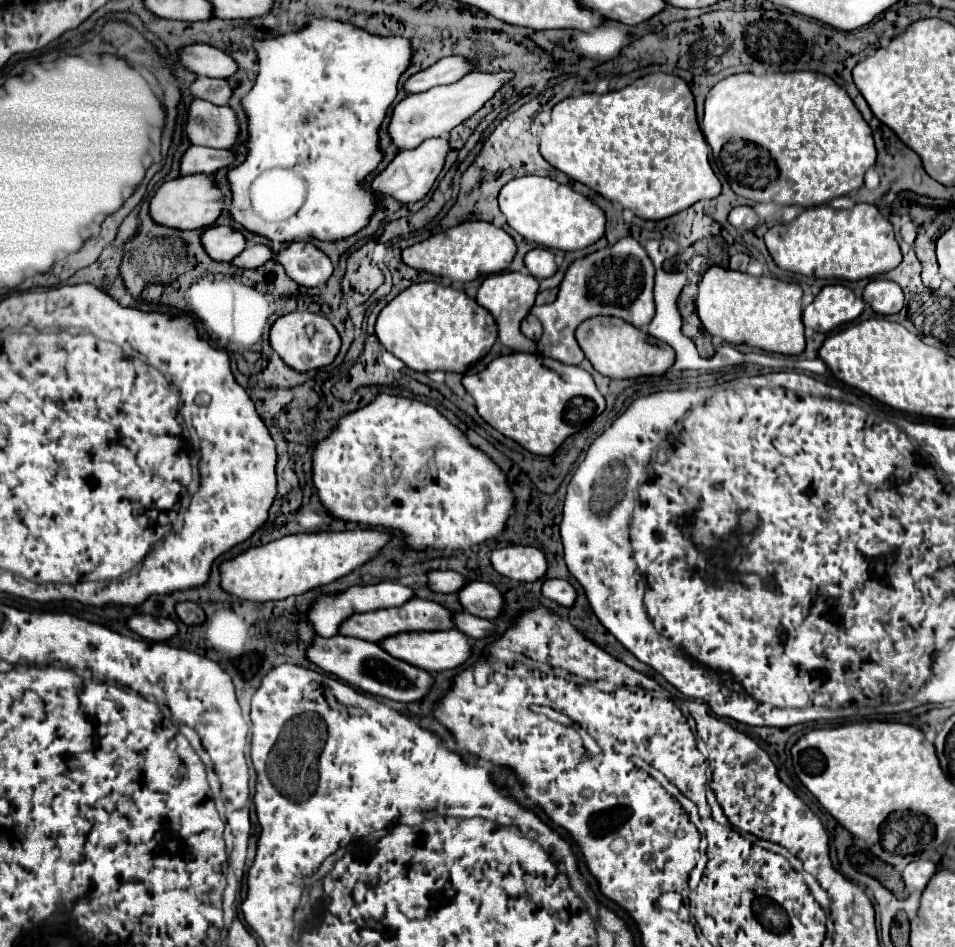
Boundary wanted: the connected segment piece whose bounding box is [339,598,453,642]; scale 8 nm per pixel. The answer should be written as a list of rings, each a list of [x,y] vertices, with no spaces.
[[[413,598],[413,600],[405,602],[401,608],[353,614],[353,616],[349,616],[349,620],[345,620],[345,624],[341,624],[341,632],[339,634],[355,636],[355,638],[369,640],[369,642],[379,642],[379,640],[383,640],[387,636],[393,636],[393,634],[399,634],[399,632],[409,632],[409,630],[445,630],[445,628],[453,628],[451,610],[439,606],[437,602]]]

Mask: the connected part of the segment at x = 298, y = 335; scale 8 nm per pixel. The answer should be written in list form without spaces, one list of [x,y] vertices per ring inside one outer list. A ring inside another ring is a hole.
[[[293,312],[293,314],[281,316],[273,324],[271,334],[269,334],[269,344],[281,356],[281,360],[287,366],[291,366],[295,372],[309,372],[313,368],[323,368],[335,360],[335,356],[339,354],[339,348],[341,348],[341,338],[339,338],[335,326],[327,318],[309,314],[309,312]],[[307,324],[315,326],[313,338],[307,338],[307,334],[305,334]]]

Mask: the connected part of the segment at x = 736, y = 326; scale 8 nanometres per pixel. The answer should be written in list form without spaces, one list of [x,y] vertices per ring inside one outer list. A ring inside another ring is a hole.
[[[711,266],[699,284],[697,314],[711,336],[719,336],[729,344],[747,344],[765,352],[797,356],[805,350],[801,298],[803,290],[797,284]]]

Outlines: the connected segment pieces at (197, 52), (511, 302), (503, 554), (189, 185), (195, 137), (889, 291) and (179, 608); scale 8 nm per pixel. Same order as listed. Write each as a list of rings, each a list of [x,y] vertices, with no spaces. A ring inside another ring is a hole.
[[[189,44],[183,46],[177,54],[179,64],[197,76],[229,78],[237,70],[237,64],[229,54],[219,48],[211,48],[209,44]]]
[[[503,272],[503,274],[493,274],[487,276],[477,292],[477,304],[483,306],[487,312],[491,312],[491,316],[495,318],[497,324],[497,332],[499,332],[499,342],[507,348],[511,348],[513,352],[527,352],[527,354],[537,354],[537,342],[529,340],[527,336],[521,334],[519,326],[523,322],[523,318],[529,314],[531,306],[535,304],[535,296],[539,290],[539,282],[531,276],[531,274],[523,274],[523,272]]]
[[[521,544],[493,548],[491,560],[493,568],[499,574],[519,582],[535,582],[543,578],[547,570],[547,560],[539,548],[529,548]]]
[[[191,174],[181,176],[169,182],[163,182],[149,204],[151,218],[167,228],[175,230],[199,230],[211,226],[223,208],[223,192],[213,184],[211,176],[207,174]]]
[[[193,100],[187,114],[187,138],[195,146],[231,148],[239,134],[239,124],[229,106],[215,106]]]
[[[873,280],[865,286],[863,300],[873,308],[873,312],[889,316],[903,308],[903,290],[891,280]]]
[[[177,602],[175,612],[185,624],[203,624],[205,622],[205,612],[197,602]]]

